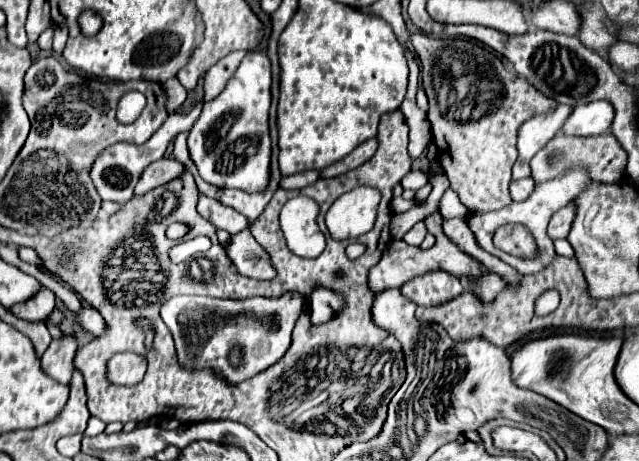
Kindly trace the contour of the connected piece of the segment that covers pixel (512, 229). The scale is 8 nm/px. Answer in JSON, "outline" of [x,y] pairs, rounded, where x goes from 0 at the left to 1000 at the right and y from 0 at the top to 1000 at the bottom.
{"outline":[[[793,484],[784,488],[772,505],[772,531],[797,553],[815,557],[815,562],[837,562],[840,557],[840,527],[834,510],[812,484]]]}

